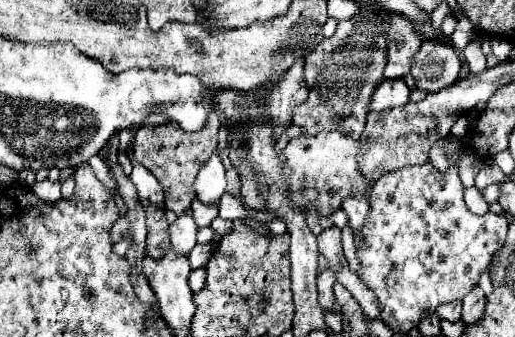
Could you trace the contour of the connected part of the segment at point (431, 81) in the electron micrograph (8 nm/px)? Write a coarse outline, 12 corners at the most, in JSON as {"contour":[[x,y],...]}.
{"contour":[[434,40],[432,63],[418,52],[416,87],[434,93],[456,83],[462,69],[451,45]]}

